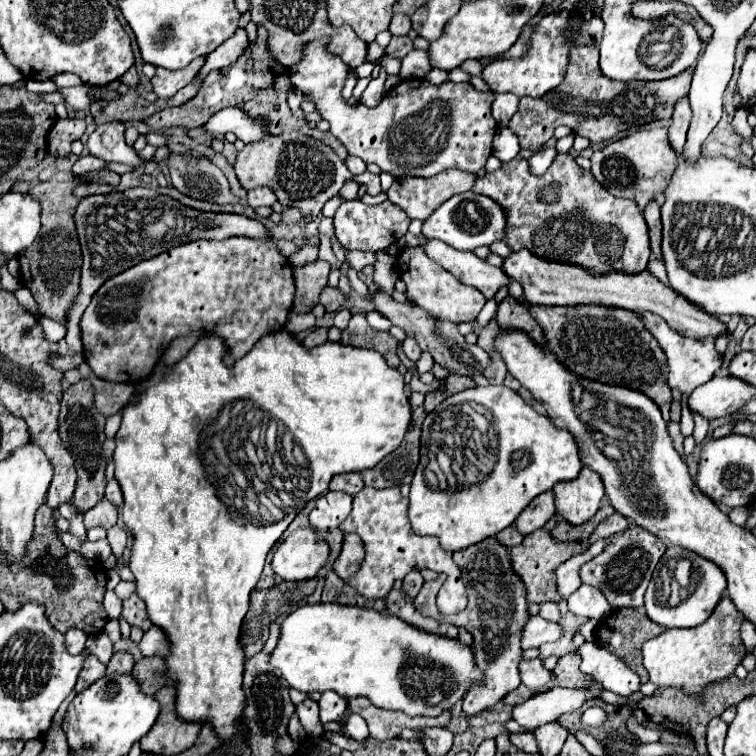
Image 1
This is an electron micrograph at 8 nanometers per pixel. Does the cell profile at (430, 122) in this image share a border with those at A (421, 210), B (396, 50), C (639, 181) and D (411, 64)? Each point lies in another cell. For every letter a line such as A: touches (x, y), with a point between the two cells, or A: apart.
A: touches (437, 173)
B: apart
C: apart
D: touches (412, 78)

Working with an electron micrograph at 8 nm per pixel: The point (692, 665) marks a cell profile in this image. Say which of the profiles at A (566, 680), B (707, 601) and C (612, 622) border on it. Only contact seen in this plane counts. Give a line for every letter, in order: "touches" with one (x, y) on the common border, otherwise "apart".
A: apart
B: touches (701, 623)
C: touches (642, 654)

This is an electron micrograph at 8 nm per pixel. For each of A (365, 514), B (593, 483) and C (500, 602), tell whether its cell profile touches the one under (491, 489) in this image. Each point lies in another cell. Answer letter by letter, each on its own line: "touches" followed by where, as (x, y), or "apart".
A: touches (424, 535)
B: touches (568, 480)
C: touches (474, 544)

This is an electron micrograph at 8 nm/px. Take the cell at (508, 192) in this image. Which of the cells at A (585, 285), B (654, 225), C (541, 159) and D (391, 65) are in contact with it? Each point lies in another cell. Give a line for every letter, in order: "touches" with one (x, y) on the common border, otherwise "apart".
A: touches (577, 263)
B: touches (648, 234)
C: touches (544, 172)
D: apart

